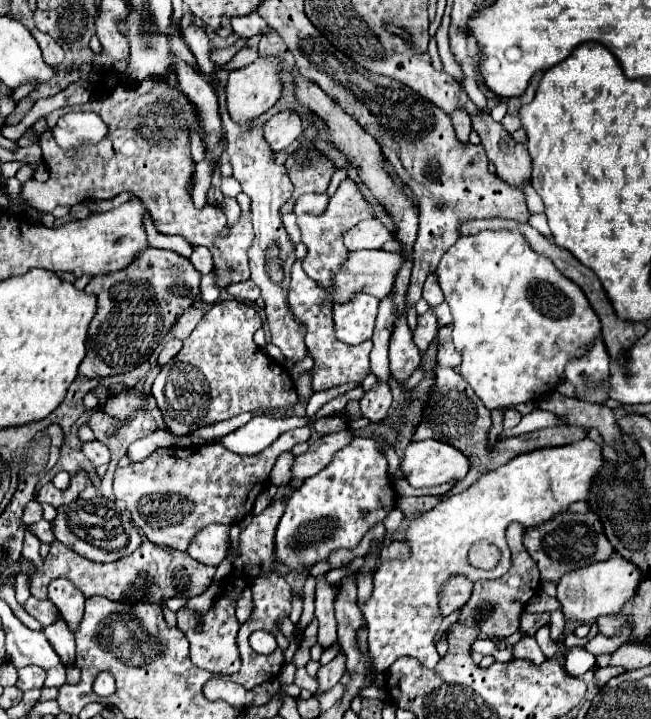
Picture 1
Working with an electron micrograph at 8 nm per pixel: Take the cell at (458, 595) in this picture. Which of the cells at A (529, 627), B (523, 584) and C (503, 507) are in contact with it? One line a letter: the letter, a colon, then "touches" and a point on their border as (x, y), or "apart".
A: apart
B: touches (468, 598)
C: touches (441, 587)

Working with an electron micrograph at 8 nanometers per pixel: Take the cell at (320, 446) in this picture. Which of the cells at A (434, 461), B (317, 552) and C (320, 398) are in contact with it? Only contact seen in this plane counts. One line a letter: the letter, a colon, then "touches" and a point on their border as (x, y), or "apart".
A: apart
B: touches (330, 460)
C: apart

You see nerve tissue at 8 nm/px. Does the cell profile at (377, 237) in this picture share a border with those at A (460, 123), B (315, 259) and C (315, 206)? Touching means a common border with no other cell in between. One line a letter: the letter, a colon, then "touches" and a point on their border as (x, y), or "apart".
A: apart
B: touches (349, 229)
C: apart

